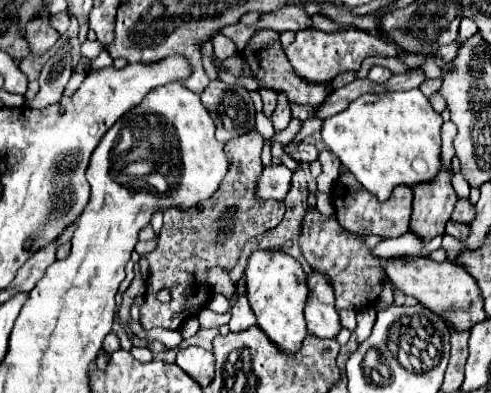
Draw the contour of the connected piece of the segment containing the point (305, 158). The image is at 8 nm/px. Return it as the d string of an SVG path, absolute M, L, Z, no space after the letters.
M300 142L300 144L286 144L284 150L298 162L314 162L318 160L318 150L312 144Z

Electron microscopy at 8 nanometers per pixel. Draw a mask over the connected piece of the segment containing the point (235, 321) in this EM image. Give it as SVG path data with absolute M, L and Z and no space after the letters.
M246 292L244 294L238 294L236 298L236 304L232 306L232 318L228 322L230 330L232 332L238 332L238 330L244 330L244 328L250 328L256 324L256 316L248 304L248 298L246 298Z

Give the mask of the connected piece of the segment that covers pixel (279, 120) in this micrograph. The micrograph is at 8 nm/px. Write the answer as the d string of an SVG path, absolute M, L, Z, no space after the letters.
M278 92L278 106L272 114L272 122L274 122L274 130L284 130L288 126L288 122L292 120L292 110L290 110L290 102L286 98L284 92Z

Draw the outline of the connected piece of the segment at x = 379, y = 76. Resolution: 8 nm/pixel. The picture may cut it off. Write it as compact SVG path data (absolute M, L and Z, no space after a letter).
M374 66L374 68L368 72L368 78L370 78L372 82L376 82L376 84L384 84L384 82L388 82L388 80L392 78L392 72L390 72L388 68L384 68L384 66Z

